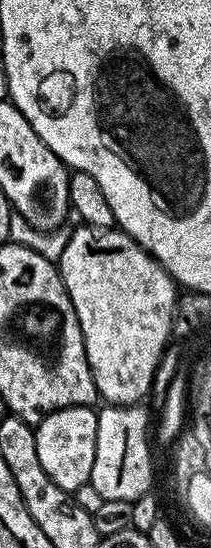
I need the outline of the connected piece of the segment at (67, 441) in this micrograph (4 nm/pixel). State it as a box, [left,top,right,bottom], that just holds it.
[35,407,98,493]

